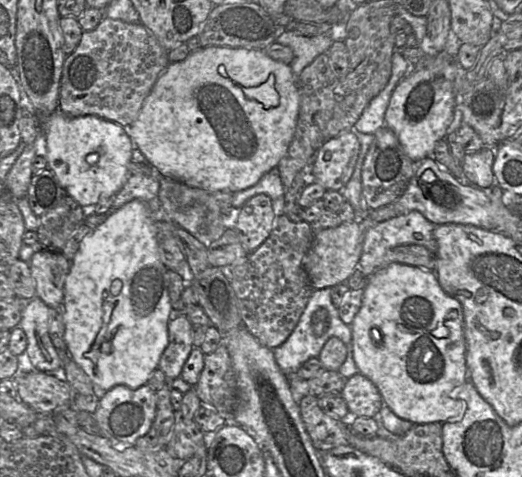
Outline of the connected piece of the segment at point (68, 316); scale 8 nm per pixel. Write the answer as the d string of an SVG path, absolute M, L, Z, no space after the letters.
M134 199L88 233L71 261L62 302L64 340L69 355L88 375L99 399L117 385L137 389L148 384L168 345L172 306L167 268L161 261L156 239L156 222L151 218L147 205Z

